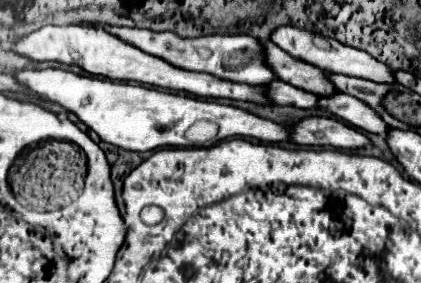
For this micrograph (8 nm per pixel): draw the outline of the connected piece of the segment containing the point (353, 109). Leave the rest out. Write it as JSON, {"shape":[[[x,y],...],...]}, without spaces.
{"shape":[[[340,93],[340,95],[334,95],[332,99],[320,97],[320,101],[324,103],[324,109],[328,113],[332,113],[334,117],[350,123],[352,127],[358,127],[362,131],[376,133],[376,135],[386,135],[388,129],[390,129],[384,123],[384,119],[372,107],[368,107],[364,101],[360,101],[352,95]]]}

